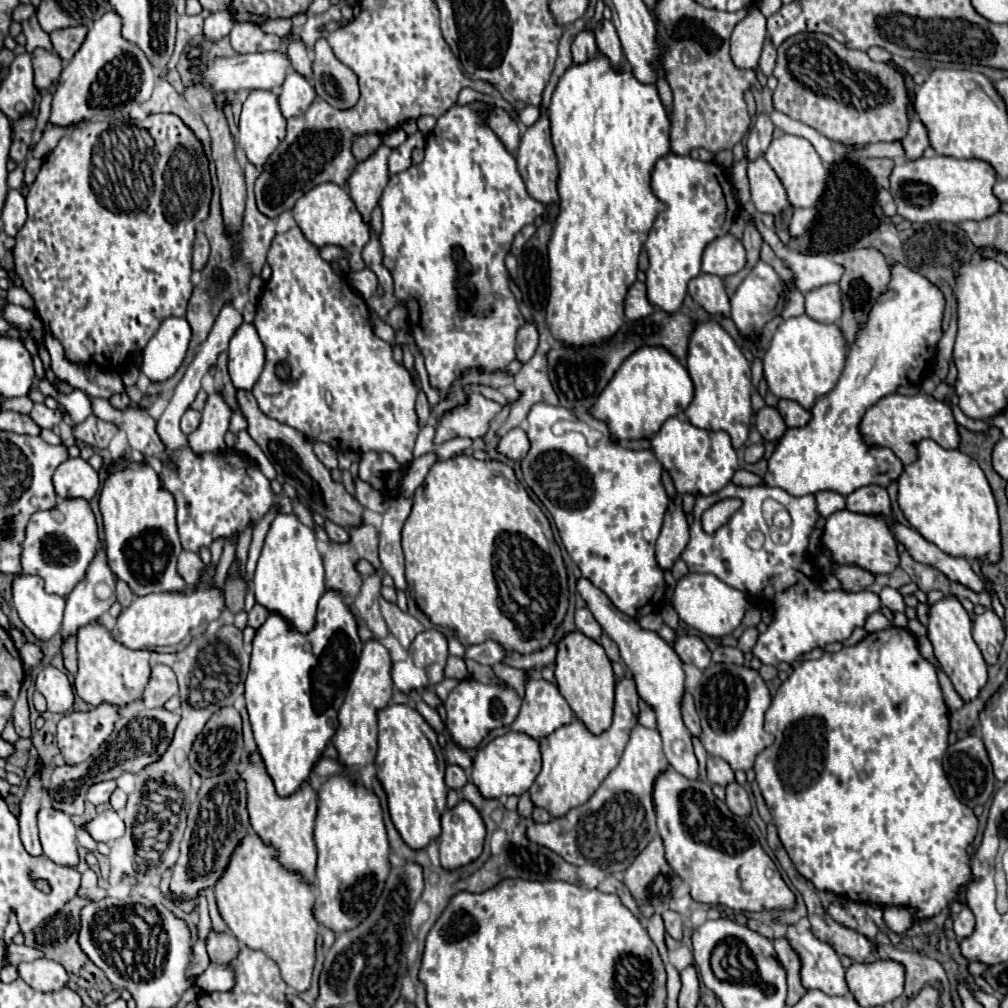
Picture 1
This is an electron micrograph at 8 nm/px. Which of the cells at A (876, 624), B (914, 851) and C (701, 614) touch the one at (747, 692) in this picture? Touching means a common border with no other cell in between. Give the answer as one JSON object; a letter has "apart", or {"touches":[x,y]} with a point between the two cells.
{"A":"apart","B":{"touches":[766,731]},"C":"apart"}

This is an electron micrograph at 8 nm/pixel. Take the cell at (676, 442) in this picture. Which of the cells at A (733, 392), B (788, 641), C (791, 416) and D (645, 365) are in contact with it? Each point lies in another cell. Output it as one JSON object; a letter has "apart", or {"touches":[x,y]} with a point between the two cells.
{"A":{"touches":[713,430]},"B":{"touches":[713,492]},"C":"apart","D":{"touches":[663,423]}}

